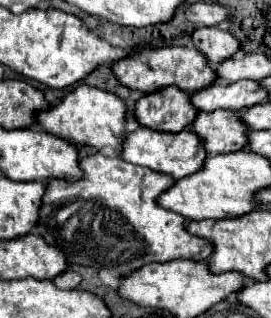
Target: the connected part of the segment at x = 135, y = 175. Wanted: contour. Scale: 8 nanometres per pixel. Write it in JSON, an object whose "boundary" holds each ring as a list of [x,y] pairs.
{"boundary":[[[101,153],[81,157],[81,171],[85,177],[81,181],[47,181],[45,195],[39,209],[39,221],[31,233],[45,237],[47,243],[57,245],[65,257],[89,257],[91,261],[101,259],[101,265],[137,269],[151,261],[171,261],[171,259],[209,259],[213,245],[207,239],[199,239],[185,229],[185,219],[173,211],[161,209],[155,199],[159,193],[173,185],[169,175],[151,171],[147,167],[131,165],[119,157],[103,157]]]}

